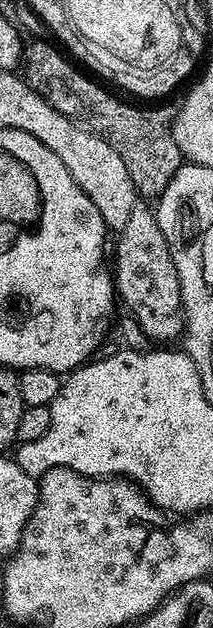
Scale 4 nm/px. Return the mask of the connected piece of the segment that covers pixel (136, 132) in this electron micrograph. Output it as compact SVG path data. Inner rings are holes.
M34 41L31 45L29 42L25 46L24 76L26 82L41 97L48 99L48 103L52 103L52 107L56 107L56 111L60 111L69 117L82 117L82 121L90 121L90 125L98 125L98 129L102 129L102 133L106 133L106 137L110 137L112 144L118 145L118 149L122 149L122 157L126 157L126 161L130 161L132 183L143 198L157 199L162 196L172 179L172 175L176 175L176 171L184 164L182 152L174 138L173 123L176 113L173 108L170 110L166 103L162 103L159 104L162 105L159 109L145 109L142 106L145 104L131 103L119 96L117 92L114 92L115 94L109 93L104 86L97 85L90 77L85 77L64 54L57 53L46 41Z

